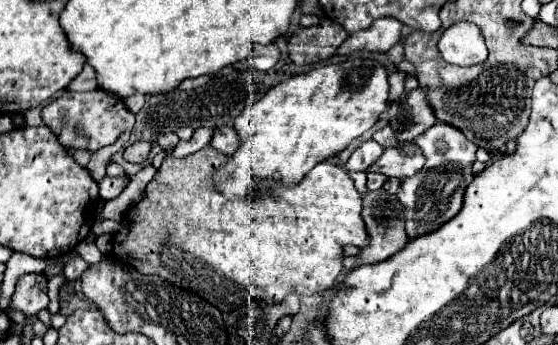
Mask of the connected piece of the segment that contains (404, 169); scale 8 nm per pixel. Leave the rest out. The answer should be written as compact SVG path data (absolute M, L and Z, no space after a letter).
M399 143L397 147L385 149L379 161L375 161L375 165L371 165L371 169L367 171L405 179L415 175L419 169L423 169L423 165L425 165L423 153L413 143Z

